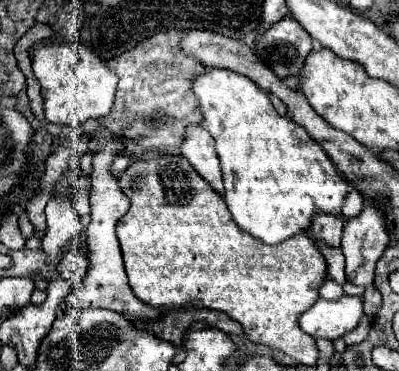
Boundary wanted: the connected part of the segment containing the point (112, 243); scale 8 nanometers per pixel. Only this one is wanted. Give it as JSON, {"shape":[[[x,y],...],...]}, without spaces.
{"shape":[[[119,135],[105,139],[105,145],[99,153],[93,157],[93,173],[91,173],[91,223],[85,229],[87,233],[87,249],[89,249],[89,271],[87,277],[79,287],[71,291],[67,297],[67,303],[79,309],[85,307],[103,307],[103,309],[113,309],[117,313],[123,313],[127,319],[133,323],[143,323],[143,319],[155,319],[159,315],[159,309],[153,309],[151,305],[143,303],[141,299],[135,297],[135,293],[129,287],[127,273],[123,267],[123,257],[119,249],[119,241],[115,235],[115,223],[127,213],[129,209],[129,199],[119,187],[119,179],[111,173],[113,161],[119,157],[119,143],[123,139]]]}

